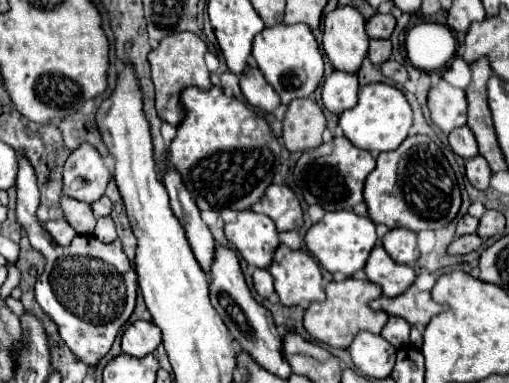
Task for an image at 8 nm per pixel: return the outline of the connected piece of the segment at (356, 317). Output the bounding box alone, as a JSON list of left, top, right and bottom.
[303,278,389,348]

